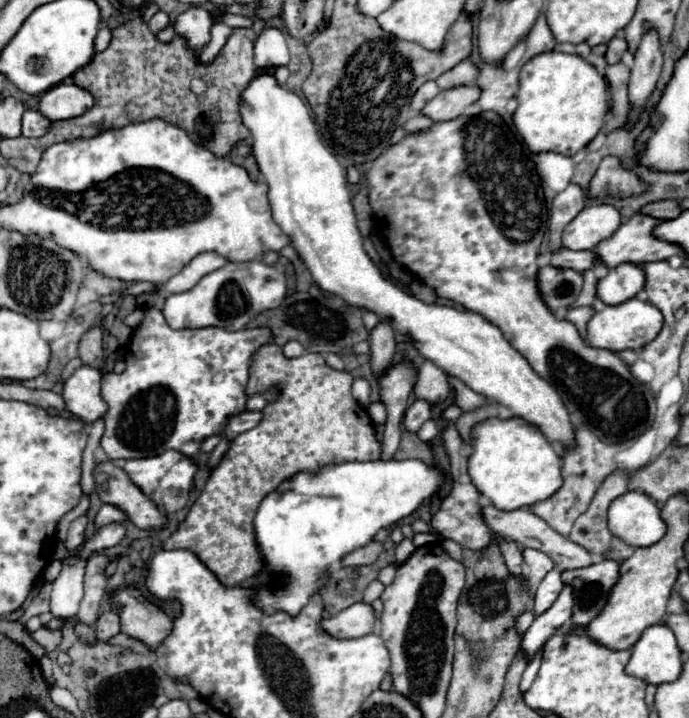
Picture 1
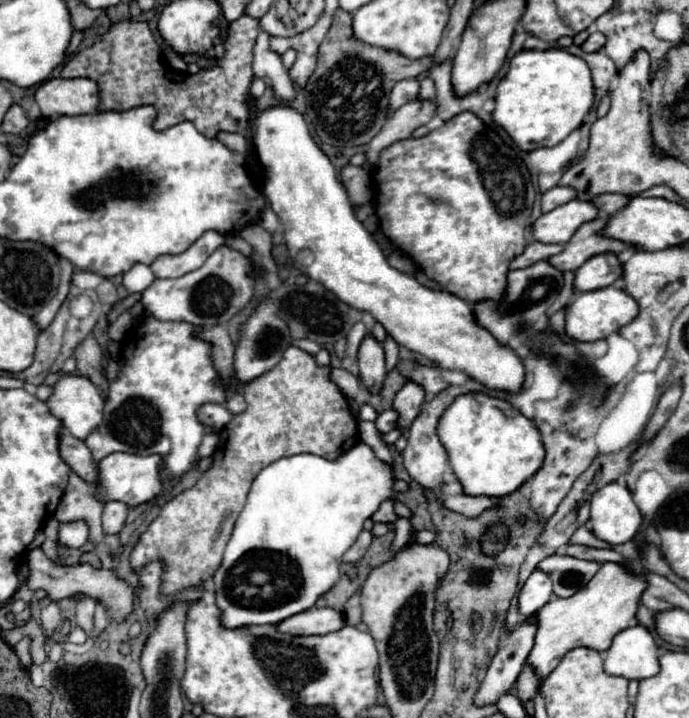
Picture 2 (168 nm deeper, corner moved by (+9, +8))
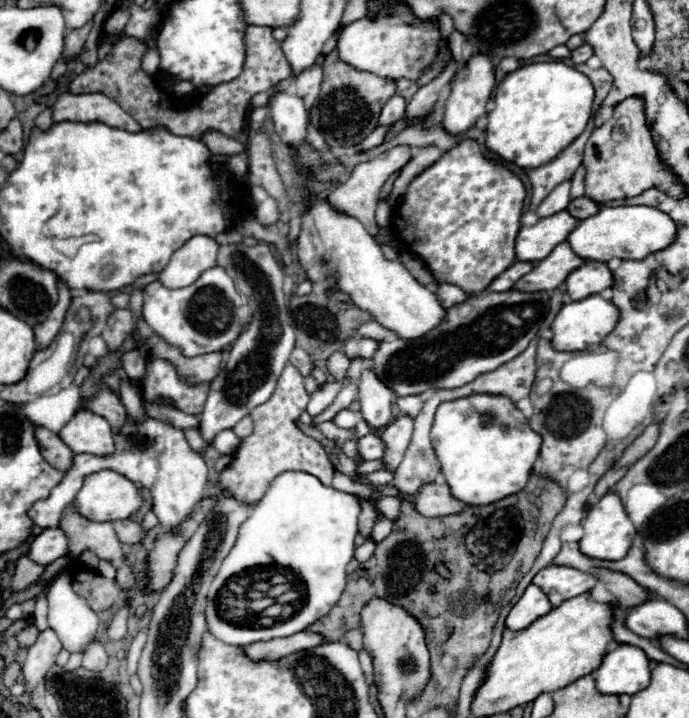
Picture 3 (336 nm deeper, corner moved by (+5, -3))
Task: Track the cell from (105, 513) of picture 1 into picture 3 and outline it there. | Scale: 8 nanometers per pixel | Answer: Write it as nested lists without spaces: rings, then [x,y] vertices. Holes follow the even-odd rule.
[[[47,528],[37,534],[31,544],[27,556],[35,564],[51,564],[53,560],[67,554],[67,536],[61,528]]]

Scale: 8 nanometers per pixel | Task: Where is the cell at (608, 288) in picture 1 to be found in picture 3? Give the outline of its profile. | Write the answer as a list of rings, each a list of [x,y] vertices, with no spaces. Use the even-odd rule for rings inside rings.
[[[587,260],[583,266],[575,268],[567,278],[565,278],[565,288],[567,296],[571,300],[583,300],[591,294],[599,294],[605,288],[613,284],[613,274],[607,268],[605,262],[595,262]]]

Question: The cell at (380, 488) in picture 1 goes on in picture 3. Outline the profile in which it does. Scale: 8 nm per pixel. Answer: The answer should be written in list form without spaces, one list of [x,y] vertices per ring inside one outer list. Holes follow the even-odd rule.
[[[285,472],[277,476],[267,494],[253,506],[251,516],[241,524],[235,546],[209,588],[205,608],[207,630],[225,644],[247,646],[291,636],[325,616],[345,590],[345,568],[353,558],[359,512],[357,496],[323,486],[311,474]],[[233,580],[247,588],[253,588],[255,582],[269,582],[269,586],[289,582],[295,588],[295,600],[285,602],[281,614],[275,618],[245,612],[243,606],[237,606],[245,596],[237,598],[229,590],[235,586]]]

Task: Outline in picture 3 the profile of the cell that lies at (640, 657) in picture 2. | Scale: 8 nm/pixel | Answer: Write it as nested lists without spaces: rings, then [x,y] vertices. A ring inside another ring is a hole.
[[[619,644],[603,658],[601,666],[593,672],[593,676],[599,692],[633,696],[649,684],[649,658],[637,646]]]

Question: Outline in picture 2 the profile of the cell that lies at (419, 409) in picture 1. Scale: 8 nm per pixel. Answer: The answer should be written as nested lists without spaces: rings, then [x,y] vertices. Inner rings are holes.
[[[391,407],[391,409],[383,411],[383,413],[379,413],[379,417],[377,417],[375,425],[377,425],[377,431],[385,435],[385,433],[389,433],[391,429],[395,429],[395,427],[397,427],[397,421],[399,421],[399,413]]]

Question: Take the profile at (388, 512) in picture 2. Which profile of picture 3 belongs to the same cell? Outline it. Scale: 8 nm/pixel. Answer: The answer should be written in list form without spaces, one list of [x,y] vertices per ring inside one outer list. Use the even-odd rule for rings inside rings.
[[[361,500],[361,514],[359,514],[359,534],[363,534],[365,538],[369,538],[369,532],[373,528],[377,520],[377,512],[375,508],[367,502],[367,500]]]

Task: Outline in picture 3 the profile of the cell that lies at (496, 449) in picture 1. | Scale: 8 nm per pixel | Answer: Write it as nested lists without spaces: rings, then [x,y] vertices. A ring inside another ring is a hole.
[[[475,394],[439,404],[431,426],[431,440],[451,496],[467,506],[485,506],[523,490],[541,448],[541,436],[531,430],[523,412],[511,400],[507,400],[507,396],[491,394]]]

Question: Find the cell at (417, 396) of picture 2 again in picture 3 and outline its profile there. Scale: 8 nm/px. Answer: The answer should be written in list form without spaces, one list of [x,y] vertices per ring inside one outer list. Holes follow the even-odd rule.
[[[399,416],[381,432],[381,440],[385,442],[385,454],[381,456],[381,462],[385,470],[395,470],[399,466],[409,446],[411,434],[413,434],[413,418],[409,416]]]

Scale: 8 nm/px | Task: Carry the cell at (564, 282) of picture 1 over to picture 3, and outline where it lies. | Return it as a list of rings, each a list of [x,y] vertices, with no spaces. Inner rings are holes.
[[[507,290],[507,292],[489,292],[489,294],[479,294],[463,304],[455,304],[455,308],[447,308],[447,316],[439,326],[435,326],[427,336],[421,336],[419,340],[403,340],[403,338],[393,338],[393,340],[383,340],[373,354],[371,368],[383,380],[397,396],[413,396],[413,394],[423,394],[429,388],[459,388],[475,376],[483,372],[491,372],[505,362],[513,360],[519,356],[527,344],[535,338],[541,320],[549,312],[549,292],[519,292],[519,290]]]

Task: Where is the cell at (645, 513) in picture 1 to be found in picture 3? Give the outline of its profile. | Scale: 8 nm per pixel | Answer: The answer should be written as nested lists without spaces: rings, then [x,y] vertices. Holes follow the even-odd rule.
[[[607,492],[595,506],[591,506],[587,510],[587,516],[583,520],[583,538],[579,540],[579,550],[589,556],[589,558],[597,558],[597,560],[621,560],[629,548],[631,548],[631,540],[637,534],[635,526],[631,524],[619,496],[615,492]]]

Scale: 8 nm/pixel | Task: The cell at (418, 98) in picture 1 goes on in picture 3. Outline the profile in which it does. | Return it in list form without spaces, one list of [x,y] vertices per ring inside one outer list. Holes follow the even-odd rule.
[[[393,96],[393,98],[381,108],[379,126],[387,126],[387,124],[399,120],[399,118],[405,114],[405,106],[407,106],[407,102],[405,102],[401,96]]]

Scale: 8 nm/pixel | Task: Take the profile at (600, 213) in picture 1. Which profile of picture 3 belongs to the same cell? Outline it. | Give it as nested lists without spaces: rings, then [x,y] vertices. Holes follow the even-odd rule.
[[[557,212],[541,218],[533,226],[521,226],[515,240],[515,256],[521,262],[543,260],[557,244],[565,242],[567,232],[575,228],[577,220],[569,212]]]

